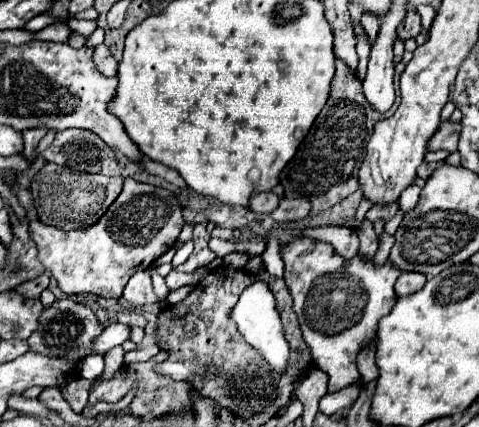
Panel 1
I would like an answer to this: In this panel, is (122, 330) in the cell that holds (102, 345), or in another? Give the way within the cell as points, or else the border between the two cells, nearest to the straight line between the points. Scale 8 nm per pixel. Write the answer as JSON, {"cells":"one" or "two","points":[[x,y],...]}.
{"cells":"one","points":[[111,339]]}

